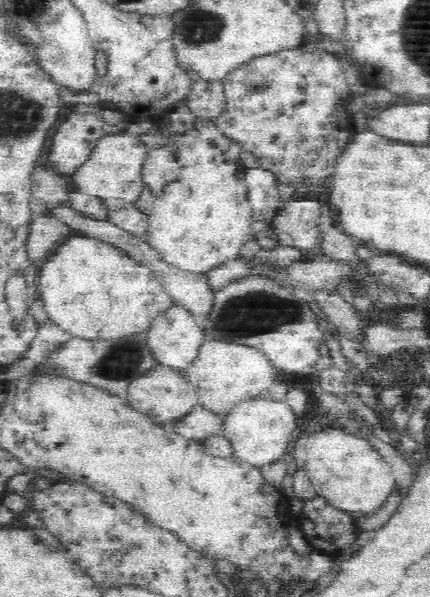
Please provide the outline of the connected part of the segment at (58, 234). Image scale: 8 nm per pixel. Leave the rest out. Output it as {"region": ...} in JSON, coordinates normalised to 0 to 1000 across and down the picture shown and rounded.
{"region":[[[88,362],[79,363],[70,372],[67,399],[63,399],[63,422],[67,422],[67,432],[77,439],[95,439],[95,432],[105,432],[114,425],[119,415],[133,412],[133,405],[151,395],[151,392],[165,392],[167,382],[153,377],[147,370],[128,365],[128,362]]]}

